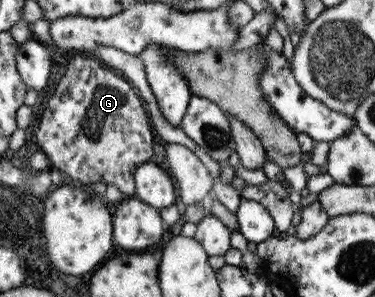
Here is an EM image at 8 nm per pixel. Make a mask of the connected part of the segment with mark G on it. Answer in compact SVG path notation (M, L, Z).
M76 55L67 64L65 76L57 82L53 94L45 102L35 132L38 150L46 154L50 167L65 172L73 180L79 180L85 189L89 188L90 182L104 182L114 184L124 197L133 197L133 173L137 165L151 158L153 130L141 99L131 88L132 85L122 74L102 66L95 59Z

